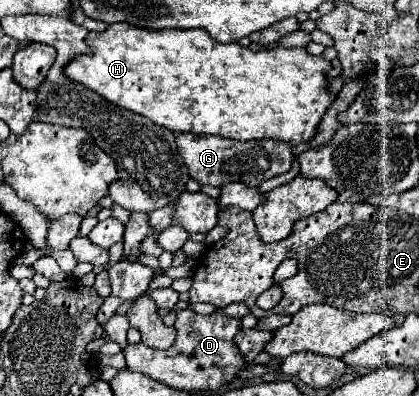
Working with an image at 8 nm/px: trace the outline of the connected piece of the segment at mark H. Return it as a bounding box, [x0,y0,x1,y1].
[64,22,334,146]

